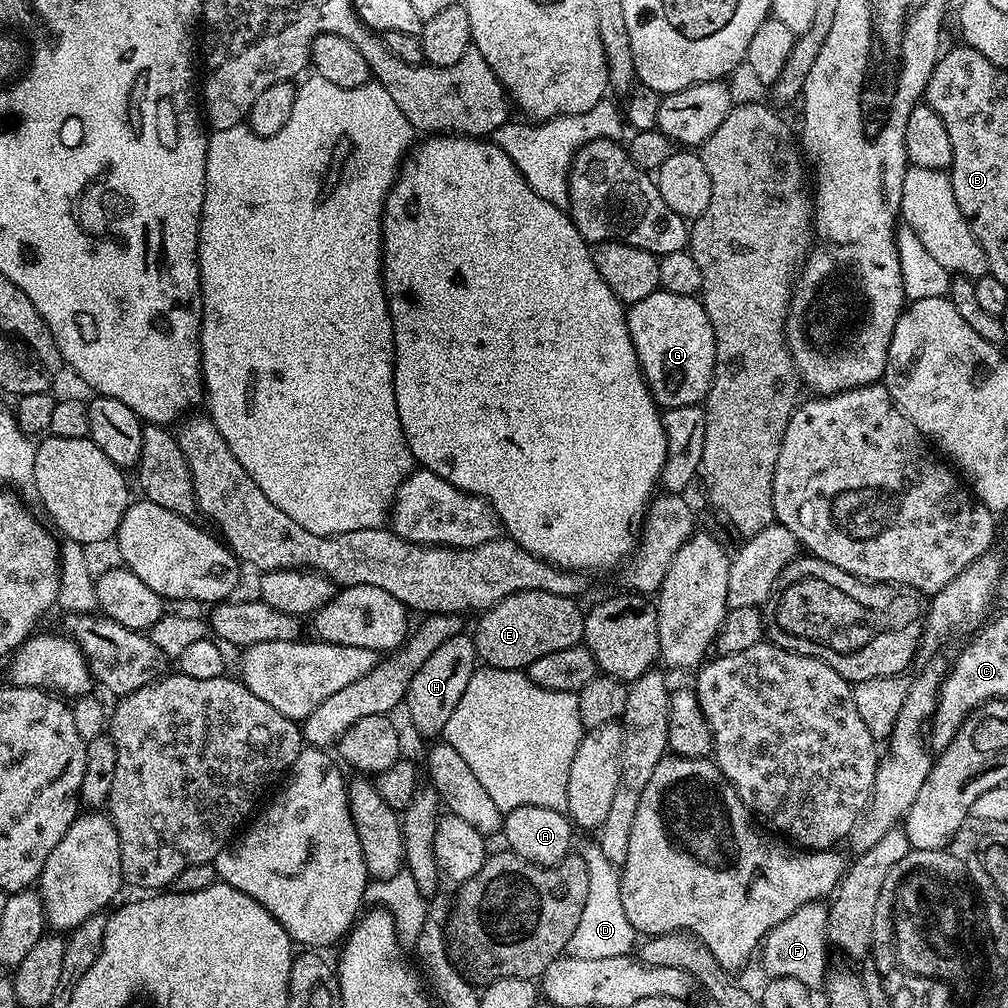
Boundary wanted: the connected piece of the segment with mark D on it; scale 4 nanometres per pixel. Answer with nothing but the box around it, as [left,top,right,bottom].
[565,842,638,960]

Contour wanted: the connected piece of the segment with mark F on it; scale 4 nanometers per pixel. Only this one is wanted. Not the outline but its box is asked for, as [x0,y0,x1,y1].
[760,901,828,989]

